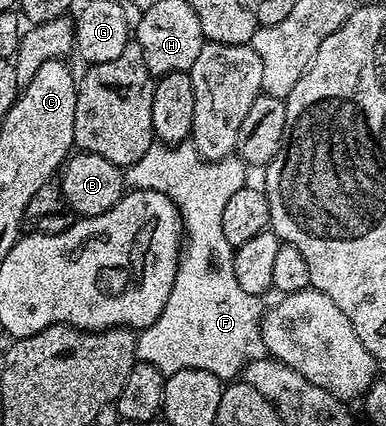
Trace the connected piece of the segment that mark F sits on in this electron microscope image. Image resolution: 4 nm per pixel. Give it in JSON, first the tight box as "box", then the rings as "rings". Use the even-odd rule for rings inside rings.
{"box":[126,167,252,383],"rings":[[[132,167],[127,170],[126,181],[132,189],[159,189],[161,193],[168,194],[173,201],[176,202],[180,210],[180,219],[182,229],[186,236],[182,241],[182,252],[180,255],[180,266],[178,267],[178,275],[174,279],[174,287],[170,287],[170,299],[166,299],[166,307],[162,307],[162,315],[158,315],[158,319],[150,327],[139,330],[136,338],[136,351],[139,360],[150,363],[154,367],[158,367],[158,371],[162,371],[165,375],[177,373],[183,369],[201,369],[202,371],[210,371],[219,377],[221,382],[228,383],[233,379],[241,376],[244,366],[252,362],[252,295],[246,295],[246,291],[242,291],[242,287],[238,287],[238,279],[234,279],[234,263],[232,255],[234,248],[226,241],[225,234],[222,231],[222,211],[225,210],[226,203],[236,191],[246,185],[244,179],[245,170],[230,169],[230,167],[220,167],[220,181],[212,181],[214,177],[214,167],[204,167],[204,169],[184,169],[181,173],[167,173],[164,169],[144,169],[145,167]]]}

